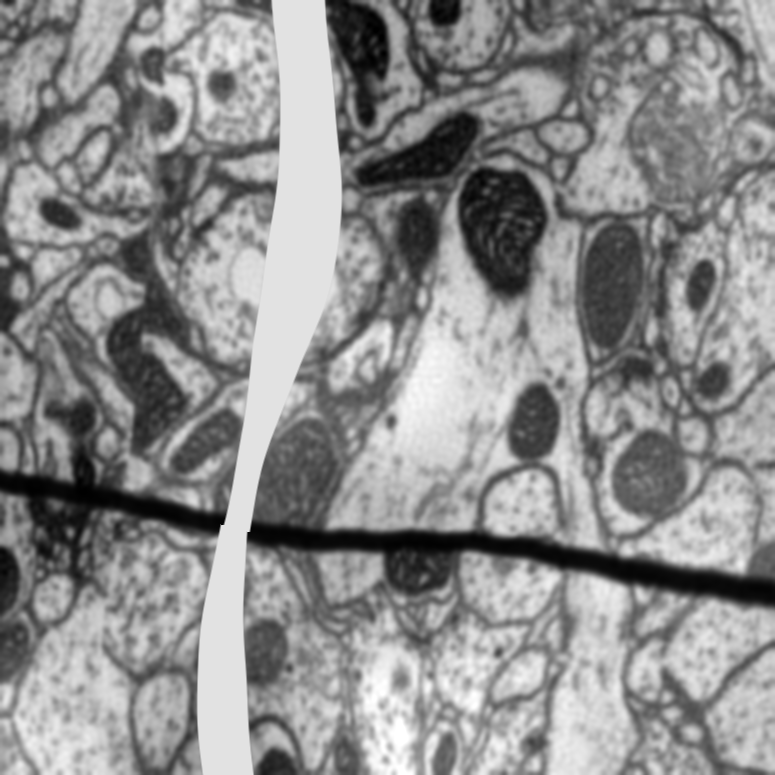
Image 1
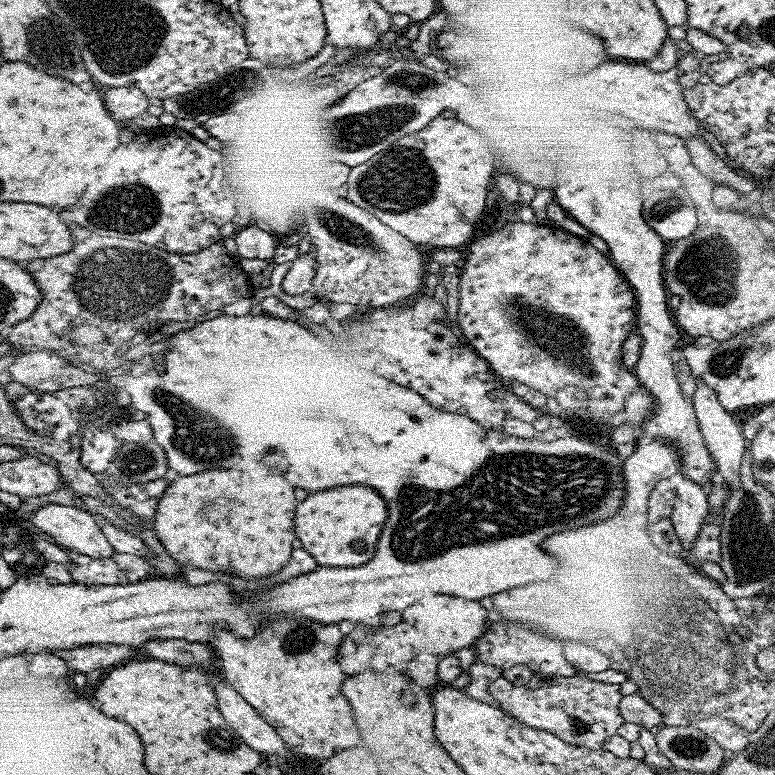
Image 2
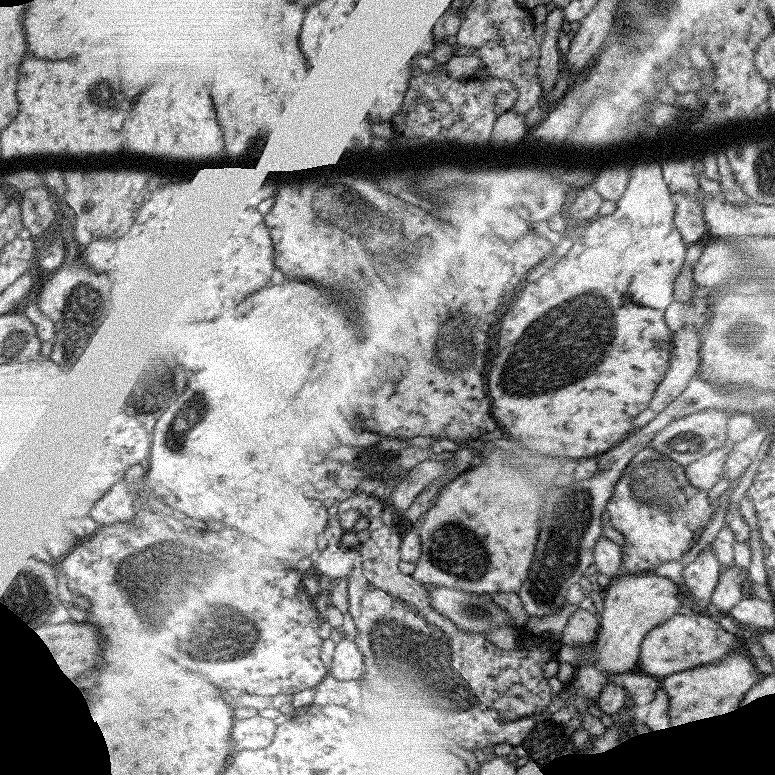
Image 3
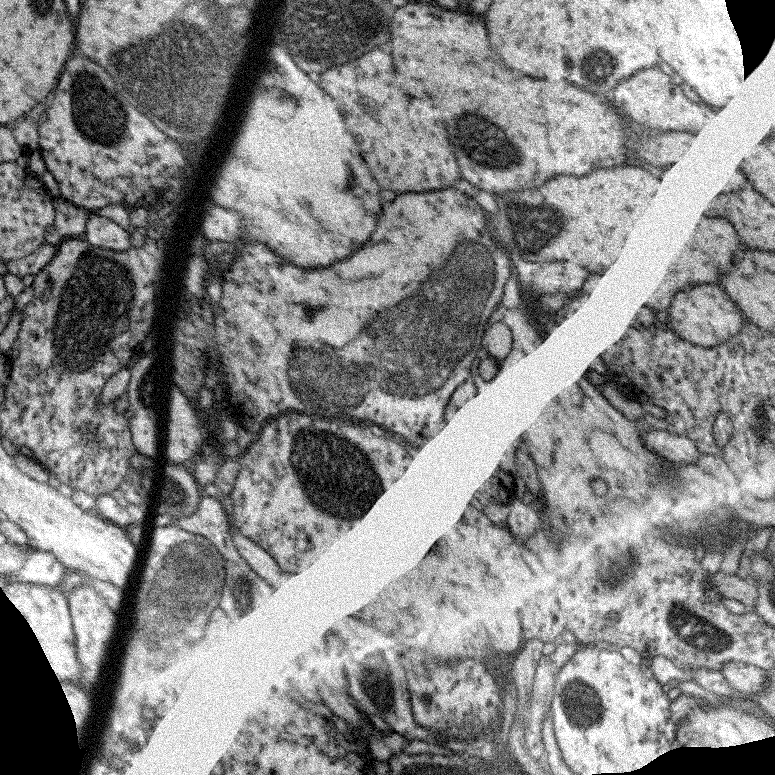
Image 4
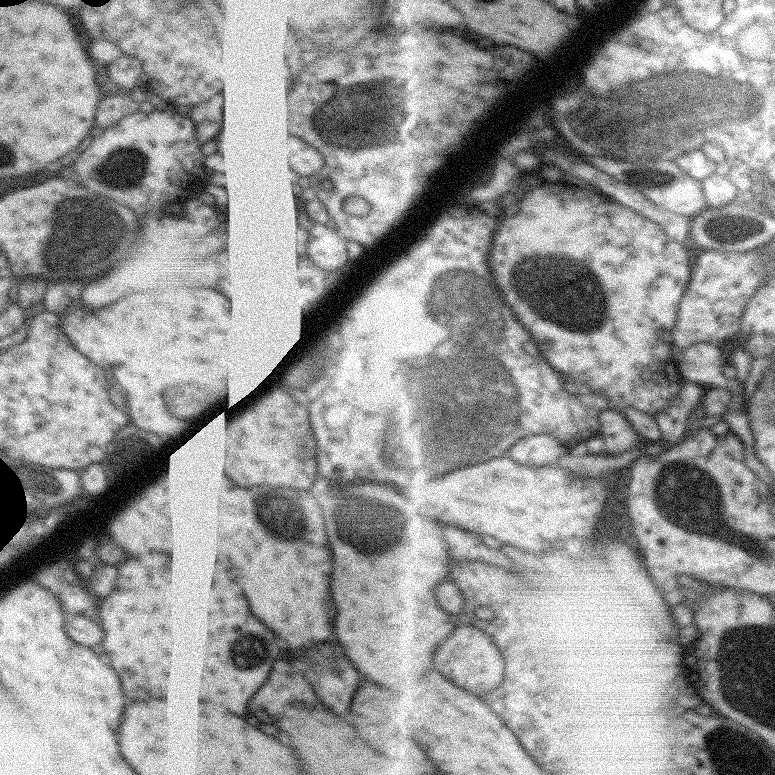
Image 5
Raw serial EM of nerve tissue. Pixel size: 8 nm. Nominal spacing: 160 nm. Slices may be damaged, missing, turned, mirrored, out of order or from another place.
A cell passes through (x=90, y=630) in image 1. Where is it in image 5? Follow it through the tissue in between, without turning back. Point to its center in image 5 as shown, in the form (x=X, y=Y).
(x=15, y=88)

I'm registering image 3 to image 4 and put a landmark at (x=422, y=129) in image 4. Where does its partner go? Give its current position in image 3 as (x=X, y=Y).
(x=161, y=222)

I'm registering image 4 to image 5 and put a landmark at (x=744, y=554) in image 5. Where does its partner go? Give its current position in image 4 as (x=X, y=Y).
(x=683, y=599)

